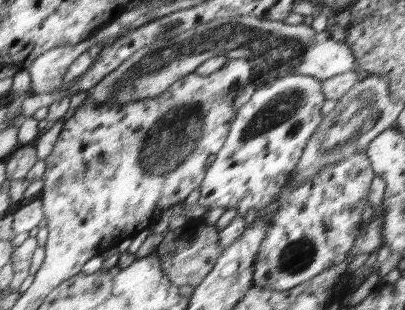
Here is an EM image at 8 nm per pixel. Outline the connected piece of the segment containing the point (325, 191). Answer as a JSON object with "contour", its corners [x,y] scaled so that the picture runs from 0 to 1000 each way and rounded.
{"contour":[[[896,490],[830,519],[696,645],[689,674],[669,694],[664,739],[637,806],[635,839],[627,848],[627,929],[657,929],[672,939],[721,935],[751,906],[760,910],[763,900],[795,884],[795,874],[844,852],[859,832],[881,777],[889,700],[904,668],[914,590],[921,590],[919,577],[926,574],[914,539],[919,519],[909,513],[911,506]]]}

